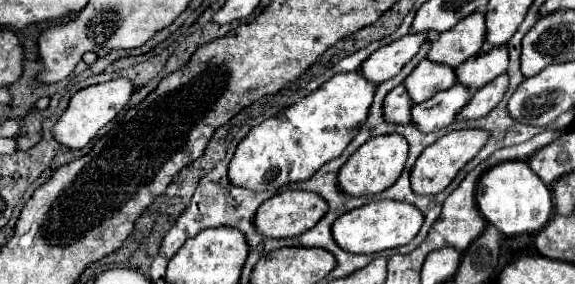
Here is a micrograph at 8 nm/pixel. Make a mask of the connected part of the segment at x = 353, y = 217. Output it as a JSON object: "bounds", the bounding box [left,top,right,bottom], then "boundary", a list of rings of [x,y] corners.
{"bounds":[331,200,423,254],"boundary":[[[377,200],[339,216],[331,232],[339,248],[351,254],[377,254],[387,248],[399,248],[409,244],[417,236],[421,224],[423,224],[423,216],[415,206],[405,202],[393,202],[393,200]]]}

